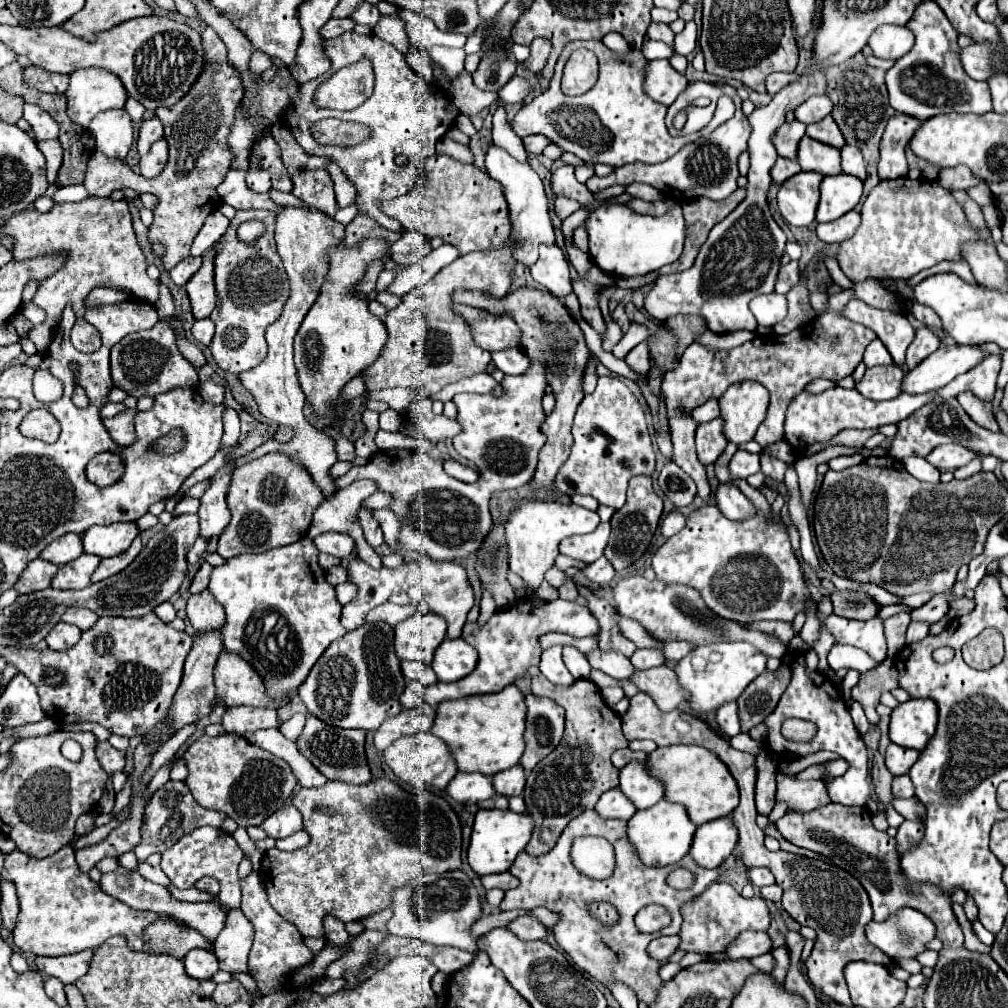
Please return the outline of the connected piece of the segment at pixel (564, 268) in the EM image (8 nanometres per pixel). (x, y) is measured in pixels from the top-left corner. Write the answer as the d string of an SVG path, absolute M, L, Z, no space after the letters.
M557 245L539 247L539 261L531 265L531 275L559 301L563 301L569 293L573 293L569 277L569 261L565 257L565 251L559 249Z

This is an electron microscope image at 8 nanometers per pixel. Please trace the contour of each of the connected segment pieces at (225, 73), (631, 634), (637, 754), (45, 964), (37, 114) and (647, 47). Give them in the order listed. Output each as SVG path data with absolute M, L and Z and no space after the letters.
M207 27L201 37L207 53L205 75L197 79L193 91L189 91L177 107L161 107L161 111L155 111L165 127L165 139L169 143L169 163L165 171L157 179L146 179L134 173L125 161L109 159L99 151L95 151L87 163L85 187L93 197L109 197L113 189L124 188L147 191L159 197L159 207L153 211L155 219L149 227L149 243L161 243L165 247L165 255L161 257L163 269L173 269L179 261L189 257L191 243L203 227L205 217L221 205L217 185L233 163L233 151L229 149L227 137L235 121L235 109L241 101L241 79L237 79L237 73L225 61L227 49L221 37L211 27Z
M615 613L615 615L617 615L617 623L619 623L619 627L621 627L621 633L623 633L627 639L635 641L637 647L657 647L657 641L649 639L647 633L641 629L641 623L637 623L637 621L633 621L633 619L627 619L627 617L621 615L621 613Z
M625 747L625 749L617 749L613 755L611 755L611 761L613 761L613 765L617 767L617 769L621 769L625 763L629 763L629 761L633 761L633 759L645 759L647 755L643 753L643 751L631 751L629 747Z
M85 949L81 953L63 957L35 957L35 965L43 975L53 975L63 983L75 983L89 969L95 949Z
M25 105L25 115L23 117L31 123L37 141L41 141L41 139L57 139L59 137L57 121L53 121L53 117L47 111L43 111L41 107Z
M647 39L645 41L645 45L643 45L643 55L645 55L645 59L671 59L673 57L673 47L671 45L667 45L667 43L663 43L663 41L651 41L651 39Z

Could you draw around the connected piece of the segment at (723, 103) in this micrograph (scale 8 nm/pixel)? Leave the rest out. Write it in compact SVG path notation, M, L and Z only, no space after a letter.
M721 97L719 103L717 103L717 111L715 111L715 119L709 123L709 127L701 133L701 137L707 137L715 127L719 127L721 123L725 123L727 119L731 119L735 113L735 105L729 97Z

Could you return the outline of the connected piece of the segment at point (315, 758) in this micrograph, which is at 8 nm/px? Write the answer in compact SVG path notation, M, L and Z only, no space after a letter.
M309 715L303 733L297 739L297 749L331 781L345 781L353 785L365 785L373 781L373 775L365 757L365 733L361 729L341 729L325 725L321 719Z

